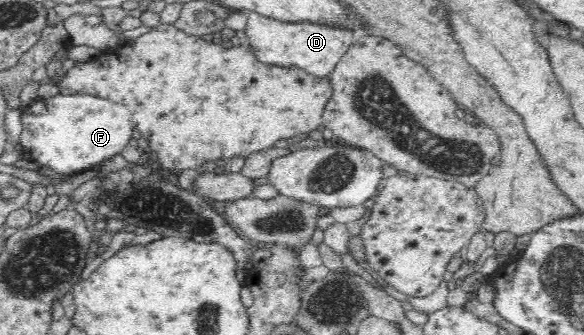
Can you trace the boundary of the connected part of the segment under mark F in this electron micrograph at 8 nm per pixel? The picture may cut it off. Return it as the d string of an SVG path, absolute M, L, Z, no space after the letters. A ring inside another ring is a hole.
M55 94L49 98L35 98L29 106L19 108L21 135L19 144L27 158L55 170L79 172L92 168L117 153L131 138L131 122L125 110L111 100L89 94Z

